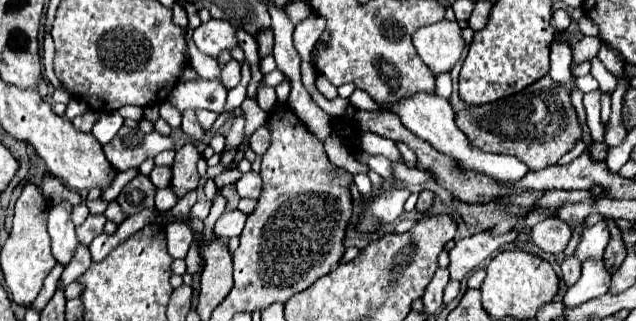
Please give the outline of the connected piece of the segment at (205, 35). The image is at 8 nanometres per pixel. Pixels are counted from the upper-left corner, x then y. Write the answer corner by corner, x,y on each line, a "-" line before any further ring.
212,18
210,22
200,24
194,30
194,36
192,38
194,38
198,50
204,52
204,54
210,54
210,56
218,58
220,50
230,48
232,50
232,56
236,58
236,61
242,63
245,60
243,50
238,48
236,28
228,20
216,20
216,18

